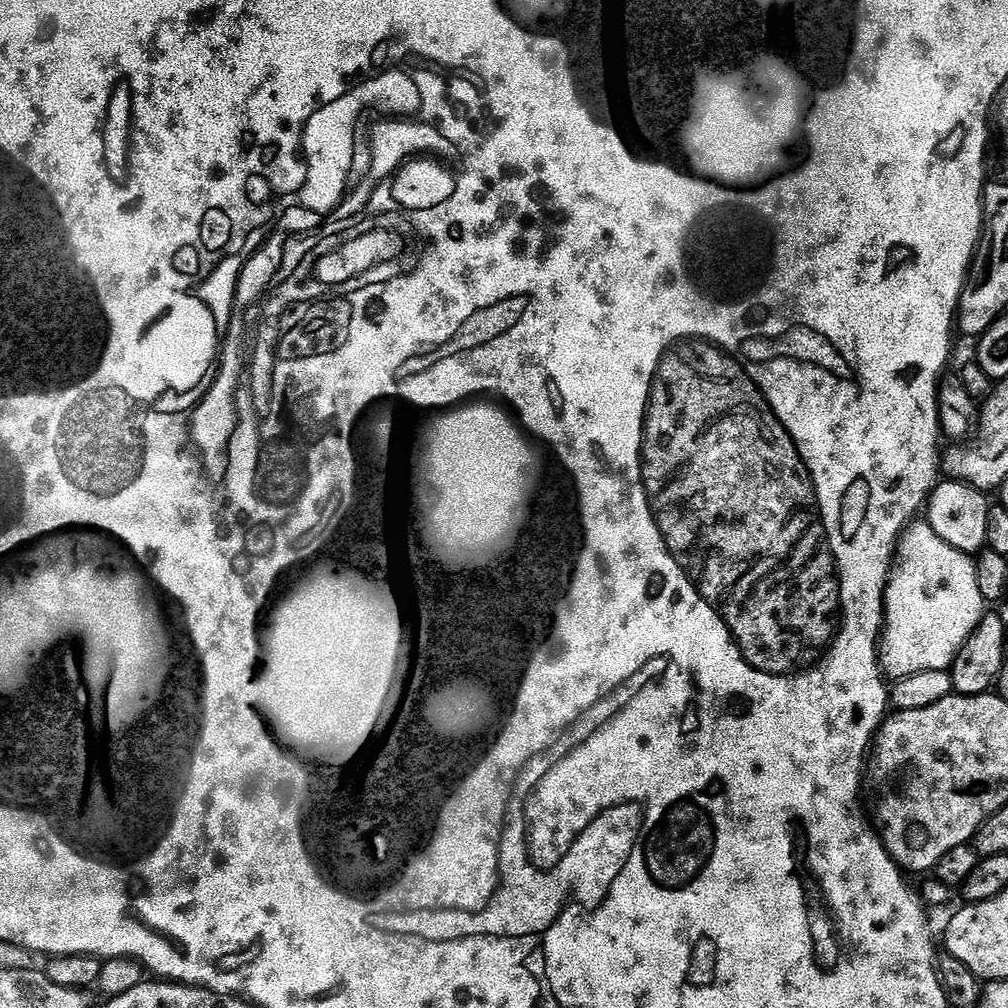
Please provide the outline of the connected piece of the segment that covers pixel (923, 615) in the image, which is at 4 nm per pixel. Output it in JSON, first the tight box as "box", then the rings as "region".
{"box":[878,519,986,681],"region":[[[913,519],[908,527],[900,533],[900,539],[892,561],[892,570],[888,574],[888,587],[884,589],[884,627],[882,629],[882,639],[878,645],[878,664],[883,675],[885,677],[892,676],[893,681],[898,681],[910,674],[922,674],[922,670],[949,671],[956,661],[957,654],[970,638],[970,634],[974,634],[974,630],[978,627],[984,615],[986,615],[986,601],[982,598],[982,590],[978,586],[976,560],[969,553],[950,546],[950,542],[942,542],[942,538],[938,538],[938,534],[934,534],[934,530],[929,526],[927,519]]]}

